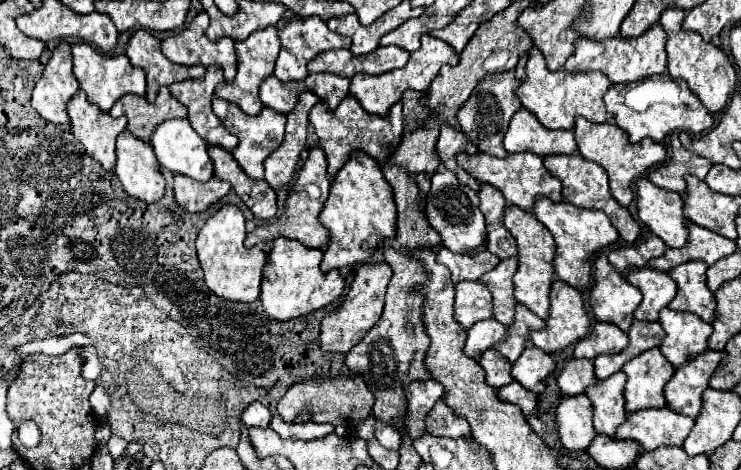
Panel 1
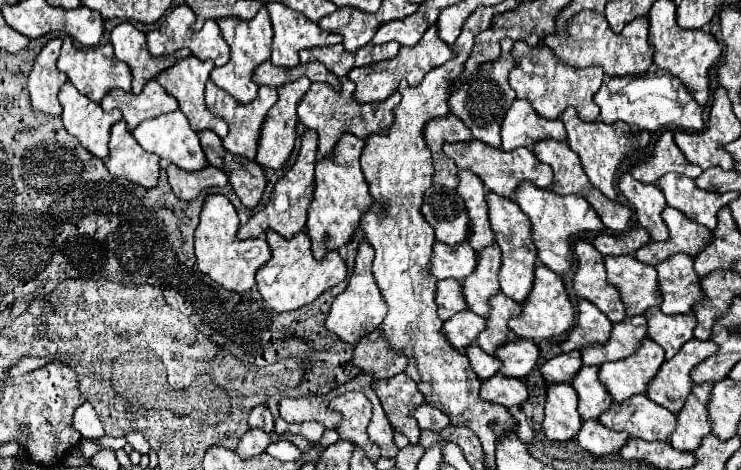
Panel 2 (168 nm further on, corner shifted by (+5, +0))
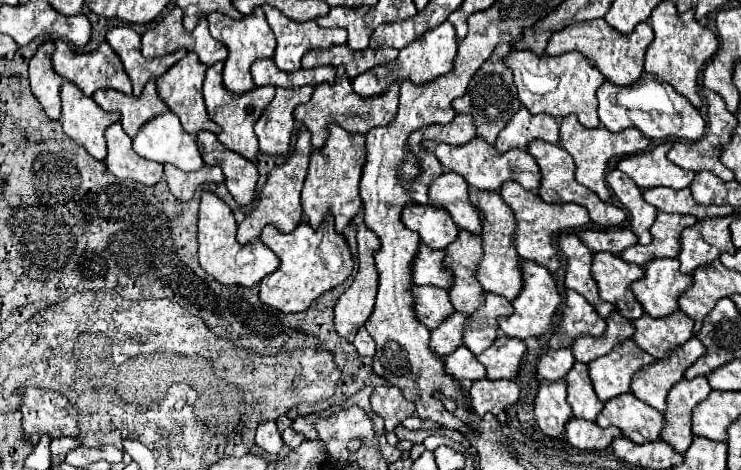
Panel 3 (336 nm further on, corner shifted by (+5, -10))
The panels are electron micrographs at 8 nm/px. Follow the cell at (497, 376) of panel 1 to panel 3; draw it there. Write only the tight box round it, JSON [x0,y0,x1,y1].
[443,346,485,382]

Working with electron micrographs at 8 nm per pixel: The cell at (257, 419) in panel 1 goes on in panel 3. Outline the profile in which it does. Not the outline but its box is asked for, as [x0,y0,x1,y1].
[255,422,283,454]

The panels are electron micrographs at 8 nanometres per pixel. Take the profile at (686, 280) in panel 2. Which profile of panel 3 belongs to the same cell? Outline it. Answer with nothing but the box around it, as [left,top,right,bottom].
[631,258,691,316]

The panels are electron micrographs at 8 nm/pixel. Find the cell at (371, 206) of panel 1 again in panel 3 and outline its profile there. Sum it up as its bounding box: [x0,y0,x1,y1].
[301,124,365,232]

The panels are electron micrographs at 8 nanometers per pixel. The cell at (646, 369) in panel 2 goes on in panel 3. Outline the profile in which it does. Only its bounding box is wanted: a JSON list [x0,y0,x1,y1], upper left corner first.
[587,340,655,402]

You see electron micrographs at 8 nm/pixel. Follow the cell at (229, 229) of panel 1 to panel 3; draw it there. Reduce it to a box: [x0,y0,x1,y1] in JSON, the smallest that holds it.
[199,190,279,286]

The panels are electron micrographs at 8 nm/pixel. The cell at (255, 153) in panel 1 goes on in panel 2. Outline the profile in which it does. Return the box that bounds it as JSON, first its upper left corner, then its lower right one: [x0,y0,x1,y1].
[205,80,279,160]

